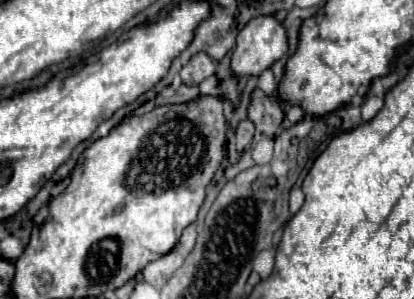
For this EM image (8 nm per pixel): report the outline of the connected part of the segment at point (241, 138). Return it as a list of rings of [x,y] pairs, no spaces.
[[[248,119],[240,121],[240,125],[236,129],[236,149],[238,149],[238,153],[242,153],[250,145],[252,137],[254,137],[254,125],[252,125],[252,121],[248,121]]]

